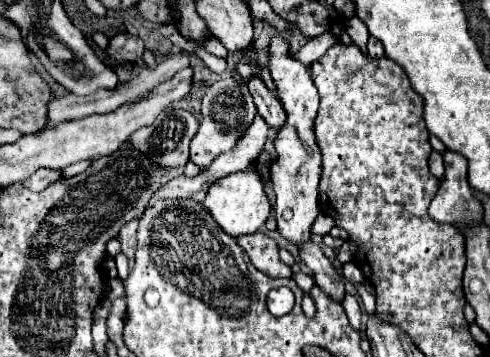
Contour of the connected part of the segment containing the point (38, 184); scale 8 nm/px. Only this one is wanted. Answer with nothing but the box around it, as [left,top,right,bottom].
[23,168,63,192]

